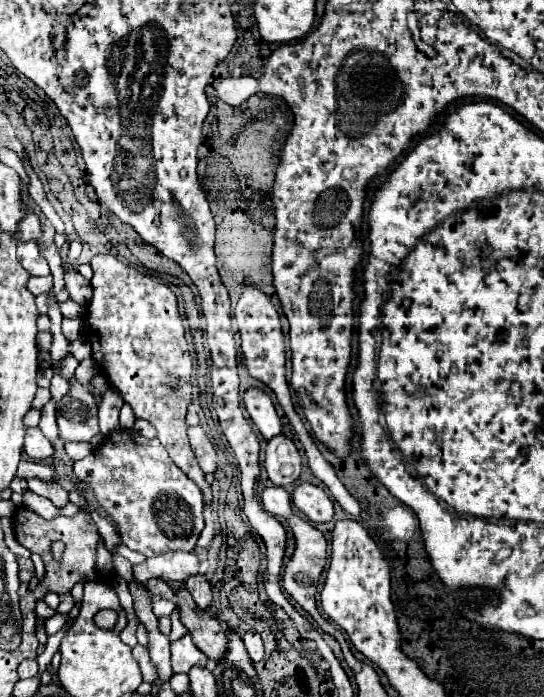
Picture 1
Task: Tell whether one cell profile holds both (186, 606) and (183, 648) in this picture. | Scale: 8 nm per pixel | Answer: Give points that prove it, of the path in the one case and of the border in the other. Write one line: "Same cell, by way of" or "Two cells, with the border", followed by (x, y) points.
Two cells, with the border (188, 633), (191, 635), (191, 638), (193, 639), (195, 646), (198, 646), (208, 656), (210, 662)

